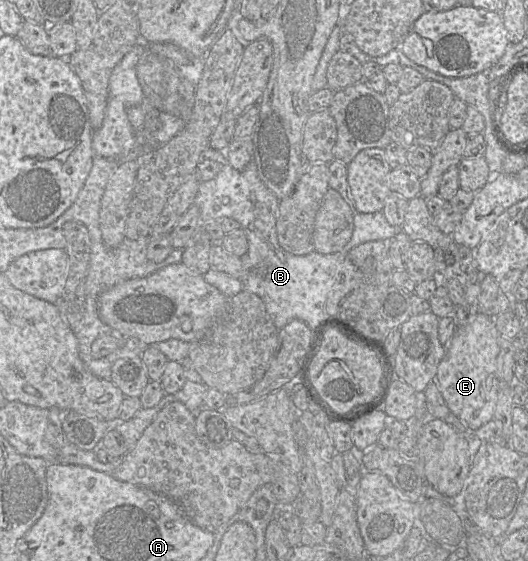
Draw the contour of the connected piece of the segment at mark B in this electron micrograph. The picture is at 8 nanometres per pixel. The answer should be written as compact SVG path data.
M253 160L243 170L236 170L229 164L224 164L222 170L214 179L200 183L193 205L200 209L203 223L216 221L223 217L232 218L239 223L248 241L247 251L241 257L242 278L240 280L243 291L256 294L264 302L266 311L275 327L280 330L290 321L298 319L303 321L313 333L330 317L326 313L326 302L332 287L337 282L337 276L348 252L365 242L388 241L401 232L401 229L390 225L382 211L374 213L356 212L353 214L354 229L352 237L341 251L332 254L320 254L313 251L307 255L293 255L284 251L278 243L276 223L279 216L279 201L261 182Z

